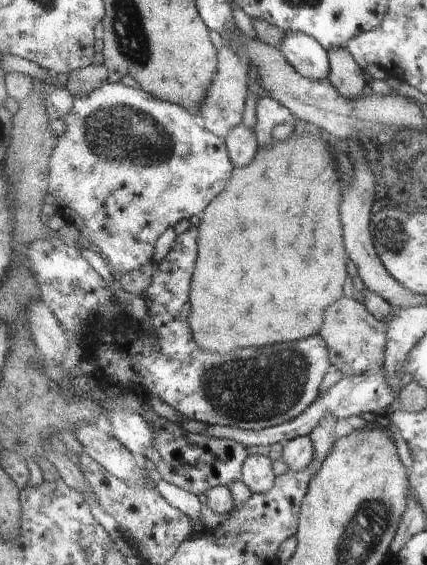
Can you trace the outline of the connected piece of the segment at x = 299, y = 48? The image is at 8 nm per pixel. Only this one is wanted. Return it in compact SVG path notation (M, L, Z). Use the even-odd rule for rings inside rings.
M304 32L289 33L282 51L289 62L308 79L324 79L332 72L328 49L313 35Z

